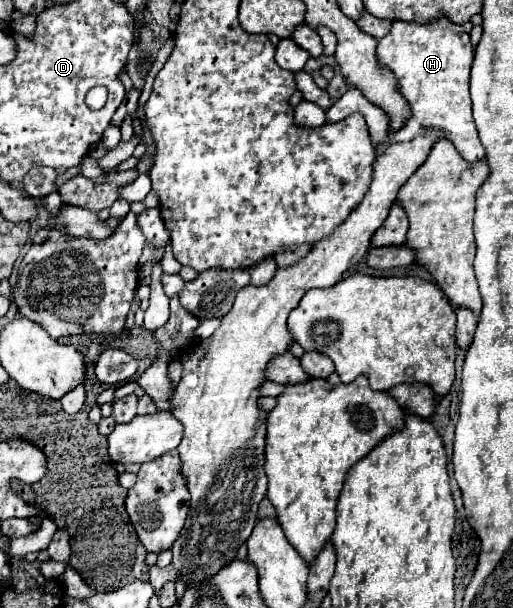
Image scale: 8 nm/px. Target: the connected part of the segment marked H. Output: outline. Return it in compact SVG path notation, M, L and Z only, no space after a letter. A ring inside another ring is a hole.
M438 18L436 22L428 24L416 24L416 22L402 22L396 20L392 22L390 32L378 42L378 58L380 64L390 68L394 76L398 78L398 86L402 96L410 102L412 106L412 118L406 122L406 126L396 132L392 138L394 144L388 146L388 150L374 160L374 178L368 188L368 194L352 210L352 216L344 224L340 224L330 236L324 236L320 242L316 242L310 250L310 254L300 260L298 264L290 268L278 268L274 278L266 286L252 286L248 284L244 290L236 294L232 310L222 318L220 328L208 338L202 340L196 348L192 348L184 358L182 358L182 380L178 382L174 394L170 396L170 412L180 420L184 426L184 438L178 446L180 460L182 460L182 474L186 478L186 486L192 494L190 500L190 512L188 520L176 538L172 546L172 568L178 570L182 582L188 584L202 584L210 576L218 574L222 566L232 562L236 558L238 548L248 540L254 524L256 524L256 510L260 500L266 494L266 474L264 474L264 422L266 422L266 412L258 410L256 400L258 400L258 386L266 380L264 378L264 368L268 360L274 354L286 352L292 336L286 328L286 318L292 308L298 306L300 298L304 296L306 290L310 288L328 288L336 284L342 274L360 262L360 258L366 254L370 246L372 234L380 228L380 224L386 220L388 210L392 202L396 200L396 192L400 184L404 184L414 170L426 160L428 148L438 138L448 138L460 156L468 162L476 162L484 158L484 146L480 144L474 120L472 120L472 110L470 110L470 92L468 92L468 78L470 78L470 66L474 60L474 48L470 44L470 36L464 32L460 24L452 24L448 18Z

